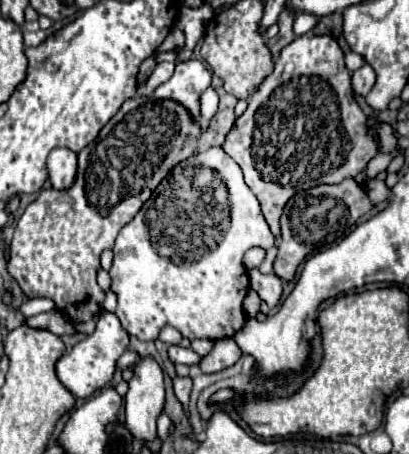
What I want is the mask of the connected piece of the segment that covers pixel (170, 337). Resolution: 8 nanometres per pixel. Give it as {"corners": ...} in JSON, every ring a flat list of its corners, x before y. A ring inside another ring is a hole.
{"corners":[[165,326,165,328,161,330,161,334,159,334,159,340,167,342,167,344,179,344,181,332,175,330,175,328,171,328,171,326]]}

